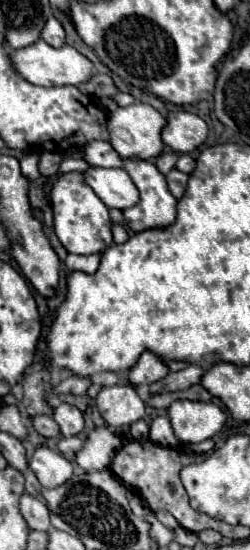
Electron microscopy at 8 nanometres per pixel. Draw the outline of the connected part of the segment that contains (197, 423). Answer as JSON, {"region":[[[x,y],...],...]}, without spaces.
{"region":[[[175,401],[169,407],[169,419],[179,441],[201,443],[221,431],[227,415],[215,403]]]}

